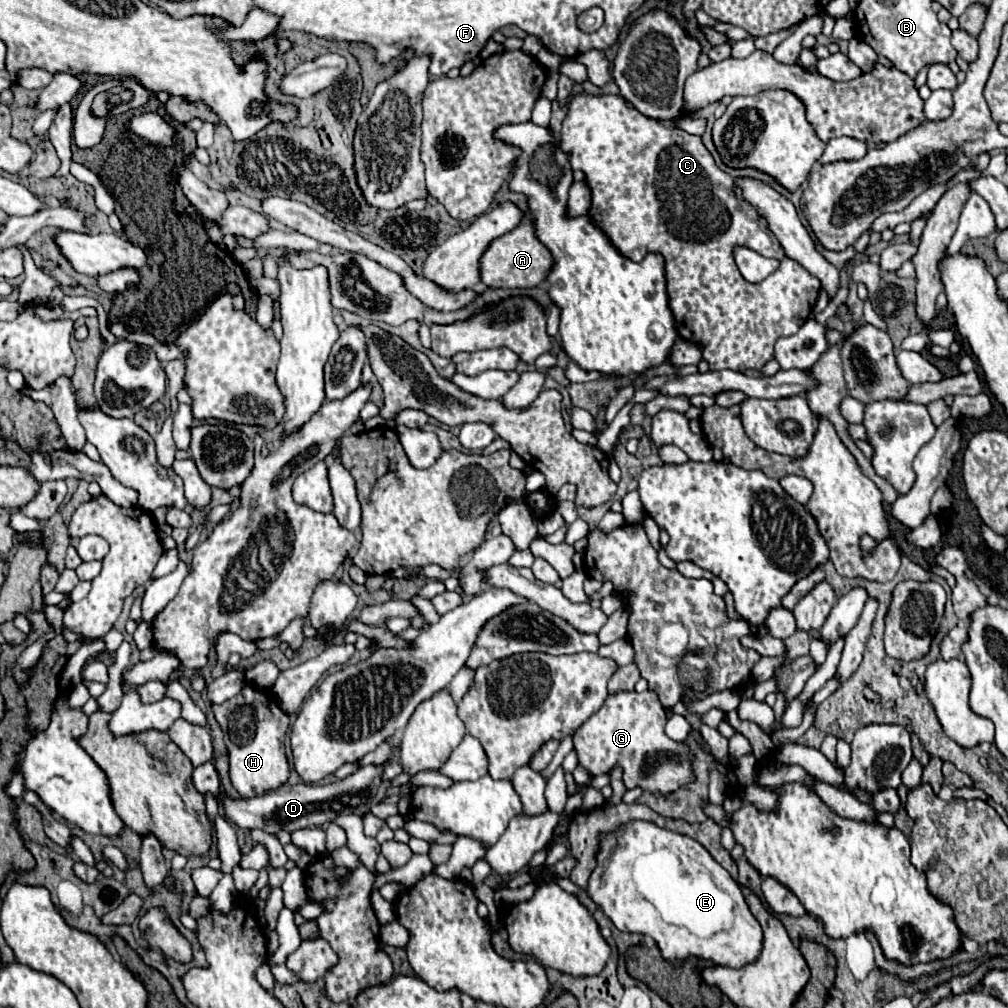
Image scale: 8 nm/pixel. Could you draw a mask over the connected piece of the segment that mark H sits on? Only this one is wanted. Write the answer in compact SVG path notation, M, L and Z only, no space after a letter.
M246 685L234 701L230 699L222 705L212 705L212 713L222 727L224 743L230 755L230 779L240 797L258 797L288 781L290 767L284 753L288 715L278 707L270 693L264 693L254 685Z

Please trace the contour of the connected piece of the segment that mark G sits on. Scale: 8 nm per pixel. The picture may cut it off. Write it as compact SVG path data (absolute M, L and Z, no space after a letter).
M646 689L644 693L618 693L610 695L602 709L594 713L578 731L572 735L574 751L578 753L578 767L586 769L592 777L608 775L616 765L622 767L622 781L626 789L640 787L642 791L658 795L670 795L696 781L694 761L688 753L686 743L672 741L664 733L666 709L662 707L656 691Z

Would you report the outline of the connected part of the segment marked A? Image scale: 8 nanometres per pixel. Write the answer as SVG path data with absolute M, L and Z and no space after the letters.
M528 219L524 223L520 223L514 231L498 237L494 243L490 243L490 247L486 249L486 253L482 255L480 261L480 271L482 271L482 283L488 287L536 287L540 285L546 275L550 273L554 265L554 257L552 253L538 241L536 233L534 233L534 221Z

